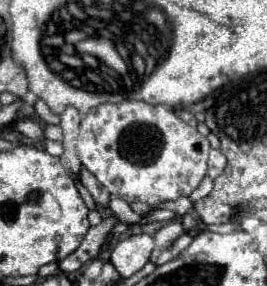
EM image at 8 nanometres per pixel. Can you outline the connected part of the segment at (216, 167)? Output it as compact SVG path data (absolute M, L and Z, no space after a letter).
M211 150L209 152L209 170L207 170L207 174L211 178L217 178L225 170L225 164L227 164L227 160L221 154L221 150Z

